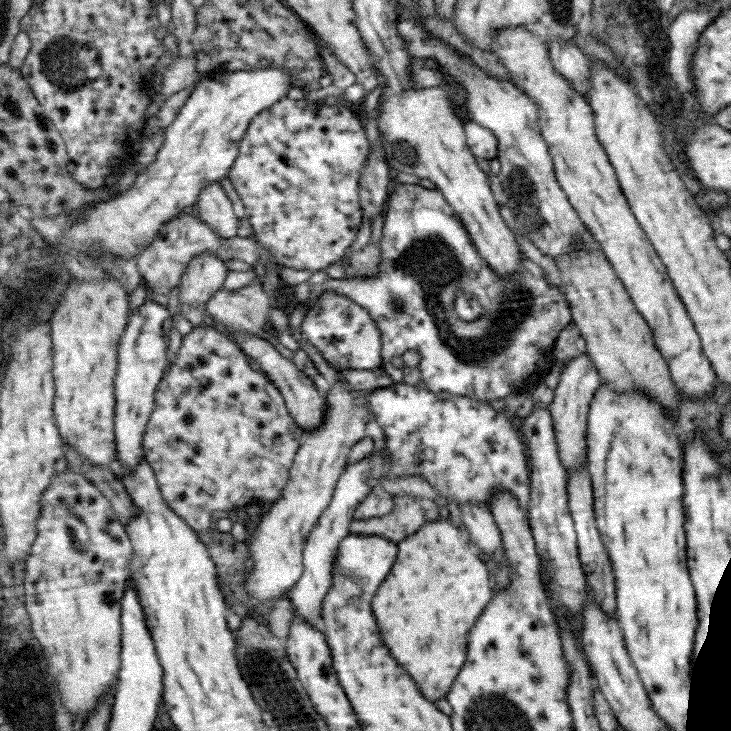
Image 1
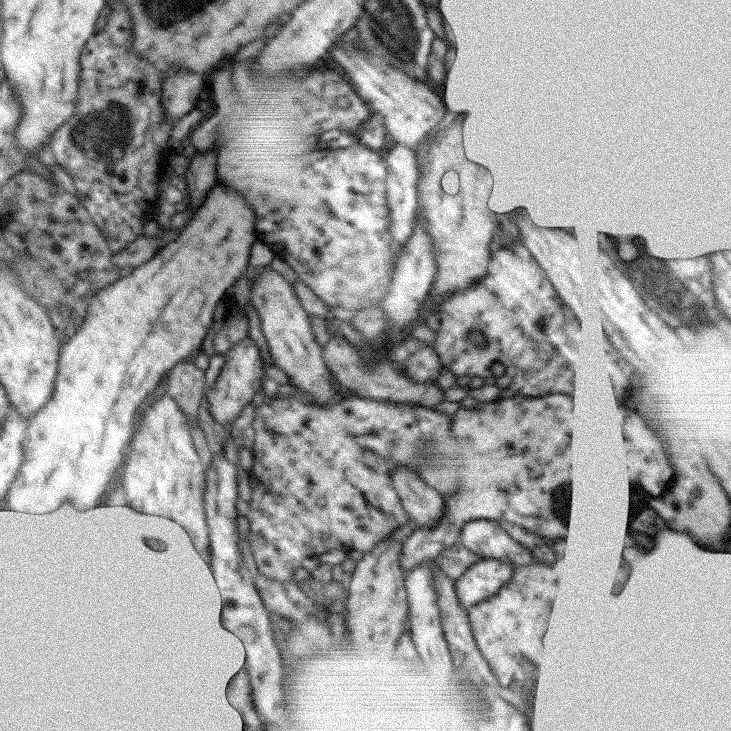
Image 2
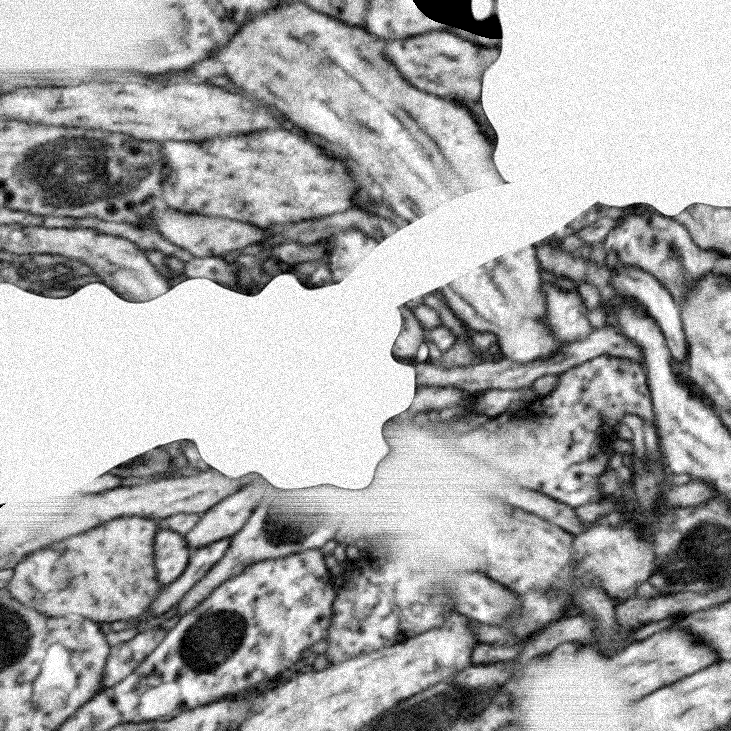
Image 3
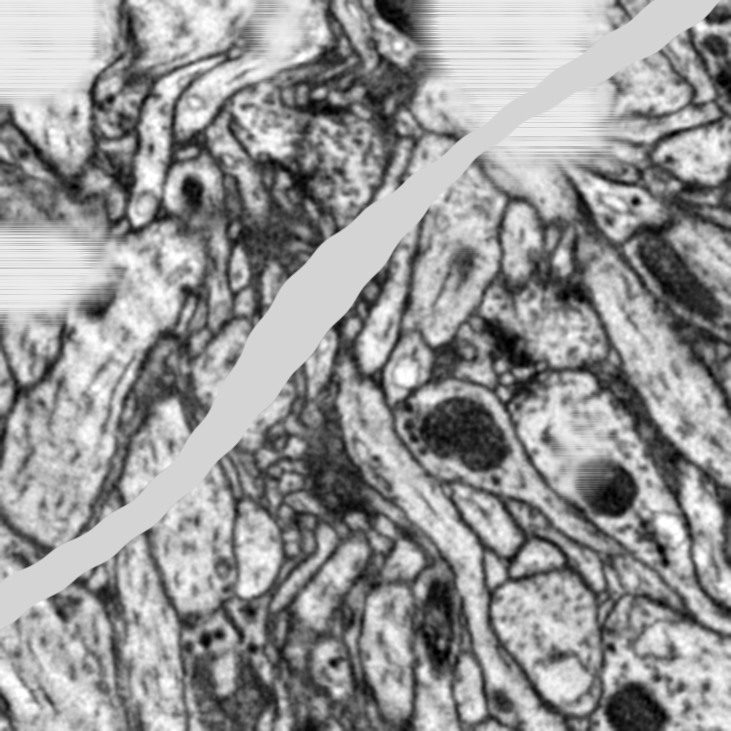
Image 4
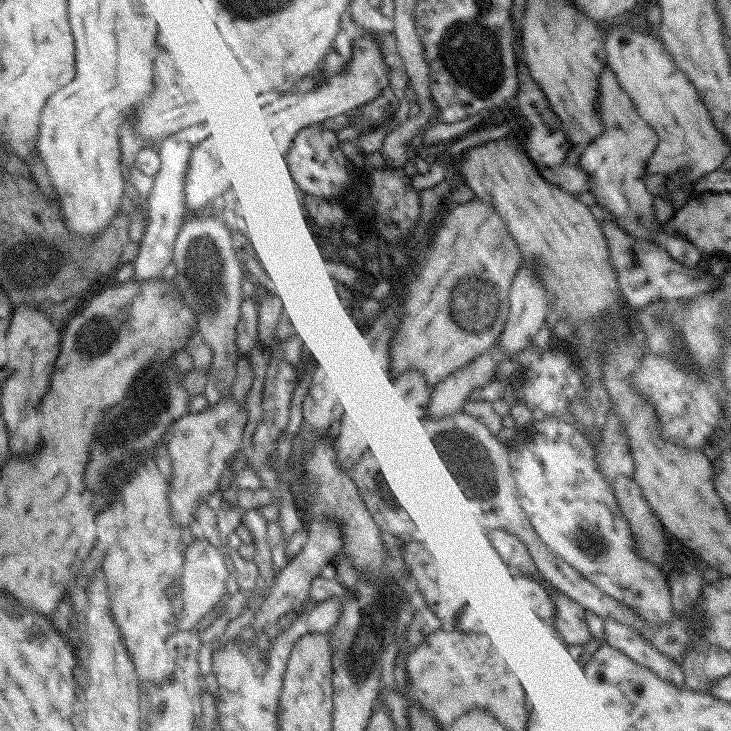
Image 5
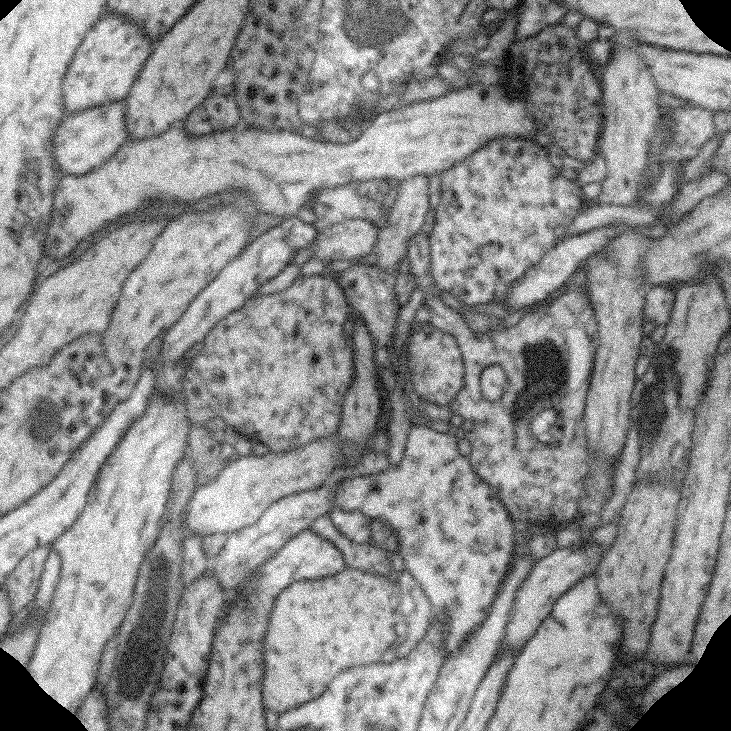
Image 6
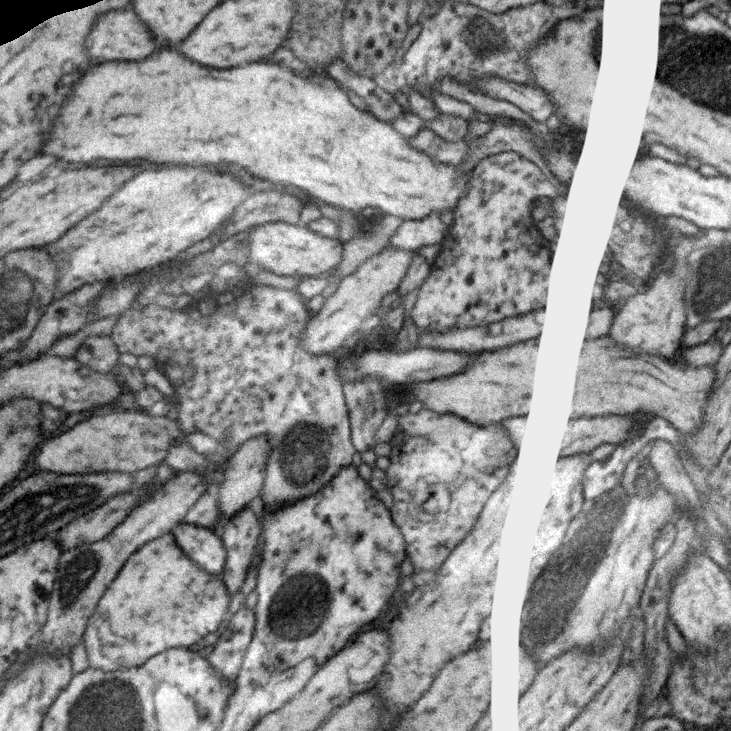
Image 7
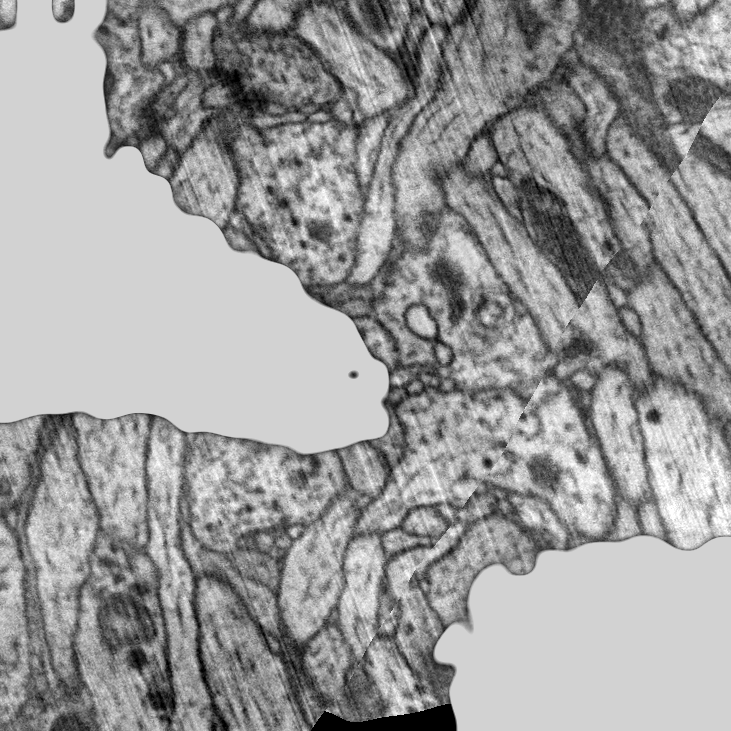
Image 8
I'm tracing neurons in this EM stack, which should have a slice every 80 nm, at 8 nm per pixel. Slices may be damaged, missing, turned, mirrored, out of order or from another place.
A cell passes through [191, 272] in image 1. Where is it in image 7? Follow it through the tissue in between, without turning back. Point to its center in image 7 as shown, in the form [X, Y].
[302, 254]

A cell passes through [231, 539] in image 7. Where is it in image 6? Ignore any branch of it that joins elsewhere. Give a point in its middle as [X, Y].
[356, 528]

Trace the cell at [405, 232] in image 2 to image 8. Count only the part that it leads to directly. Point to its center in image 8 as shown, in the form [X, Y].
[371, 137]

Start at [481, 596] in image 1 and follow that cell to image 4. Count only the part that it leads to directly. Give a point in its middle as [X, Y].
[542, 620]

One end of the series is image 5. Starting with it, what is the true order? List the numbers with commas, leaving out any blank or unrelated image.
5, 4, 3, 7, 2, 8, 6, 1

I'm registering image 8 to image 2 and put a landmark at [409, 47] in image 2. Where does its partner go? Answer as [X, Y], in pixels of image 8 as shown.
[386, 28]

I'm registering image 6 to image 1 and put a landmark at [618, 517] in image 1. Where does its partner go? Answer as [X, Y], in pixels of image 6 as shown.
[531, 686]

